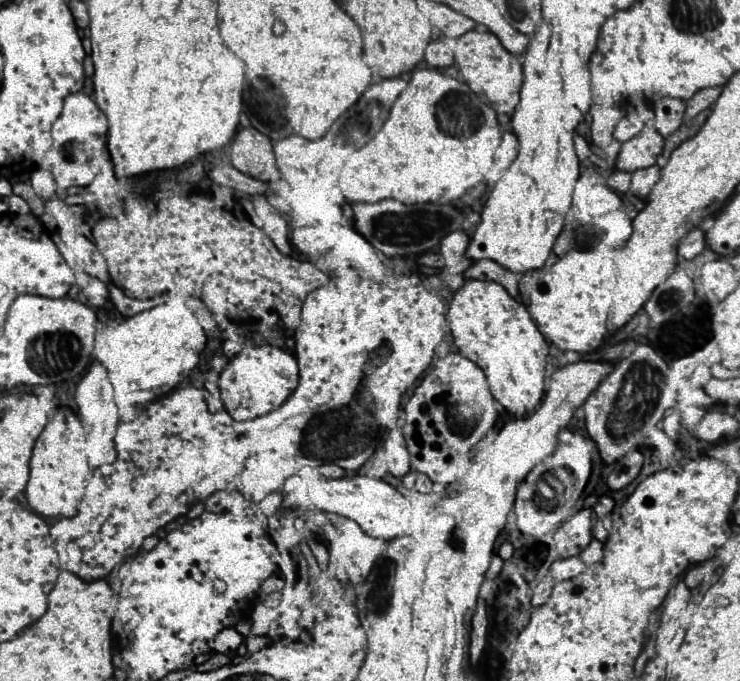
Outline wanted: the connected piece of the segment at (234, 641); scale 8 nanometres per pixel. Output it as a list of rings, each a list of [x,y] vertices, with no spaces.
[[[224,628],[222,632],[218,632],[218,636],[214,640],[214,648],[216,648],[216,652],[226,654],[230,650],[236,650],[242,642],[244,642],[244,638],[234,628]]]

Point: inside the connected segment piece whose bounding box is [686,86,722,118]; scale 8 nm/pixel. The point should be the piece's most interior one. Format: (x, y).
(706, 98)

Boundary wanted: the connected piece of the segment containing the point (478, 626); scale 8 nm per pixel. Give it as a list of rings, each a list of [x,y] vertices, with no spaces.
[[[480,598],[478,610],[470,622],[470,634],[486,634],[486,626],[488,626],[488,620],[486,620],[486,610],[484,610],[484,600]]]

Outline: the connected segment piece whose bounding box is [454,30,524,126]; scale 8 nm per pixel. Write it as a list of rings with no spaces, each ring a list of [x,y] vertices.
[[[470,30],[456,40],[454,58],[470,90],[486,94],[498,112],[500,124],[508,126],[512,120],[512,112],[520,100],[520,84],[524,78],[522,58],[508,52],[492,32],[478,32],[478,30]]]

